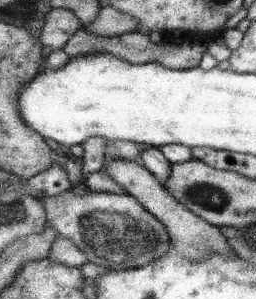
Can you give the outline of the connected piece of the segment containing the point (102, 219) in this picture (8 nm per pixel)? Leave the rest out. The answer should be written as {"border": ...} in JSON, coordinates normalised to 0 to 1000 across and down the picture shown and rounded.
{"border":[[[254,635],[230,652],[199,659],[168,656],[168,682],[191,759],[199,759],[199,766],[207,766],[230,793],[262,793],[262,799],[277,799],[277,806],[285,806],[293,819],[324,839],[324,846],[336,846],[348,860],[355,860],[359,873],[383,873],[402,893],[426,896],[430,903],[457,900],[473,906],[496,896],[527,896],[527,886],[535,886],[535,893],[559,893],[559,886],[586,880],[590,870],[613,870],[613,863],[645,856],[645,849],[660,846],[660,829],[668,829],[668,806],[648,759],[586,706],[574,706],[574,699],[551,686],[551,676],[539,666],[527,666],[512,649],[457,649],[438,642],[352,635],[348,645],[297,666],[277,635]]]}

